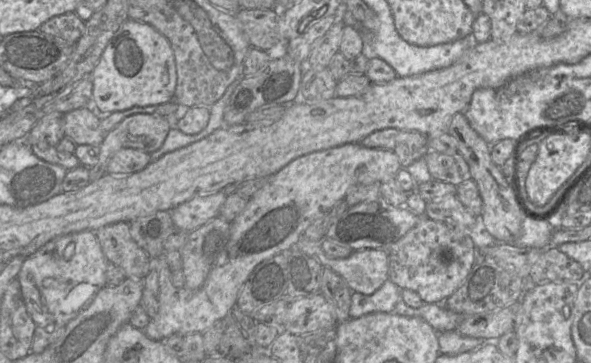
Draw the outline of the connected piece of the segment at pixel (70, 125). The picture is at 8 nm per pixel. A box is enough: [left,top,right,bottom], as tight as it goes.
[63,108,106,146]

